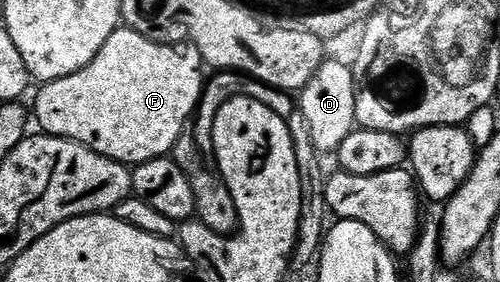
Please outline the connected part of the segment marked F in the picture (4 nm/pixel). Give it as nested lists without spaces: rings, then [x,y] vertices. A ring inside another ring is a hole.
[[[122,25],[118,30],[112,33],[112,37],[108,37],[108,41],[104,41],[104,49],[100,49],[100,53],[96,53],[96,57],[84,69],[80,69],[76,73],[72,73],[63,79],[57,79],[51,83],[39,86],[37,89],[38,96],[34,99],[34,111],[32,107],[32,115],[38,118],[38,123],[43,132],[48,135],[55,135],[61,139],[71,139],[77,143],[82,143],[86,147],[91,147],[96,153],[100,153],[104,157],[114,159],[118,163],[127,165],[137,165],[147,163],[153,159],[161,159],[169,156],[176,141],[183,132],[187,130],[188,124],[191,122],[192,116],[198,109],[199,99],[202,96],[204,86],[204,64],[202,54],[196,50],[193,45],[186,45],[182,52],[177,51],[177,46],[167,45],[165,43],[154,43],[148,37],[144,37],[140,33],[136,33],[131,27]]]

